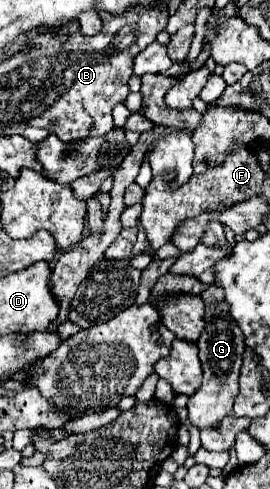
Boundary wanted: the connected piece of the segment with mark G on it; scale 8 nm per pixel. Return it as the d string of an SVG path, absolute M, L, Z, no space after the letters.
M216 283L206 285L200 297L204 301L204 331L198 339L198 347L204 369L204 381L198 387L198 391L190 395L188 419L198 429L214 429L214 425L232 411L232 403L238 395L238 371L242 365L242 353L246 345L242 331L230 315L230 305L224 299L222 287Z

